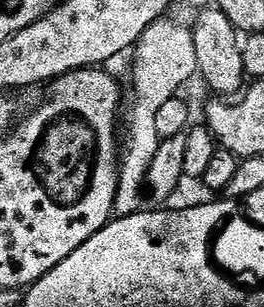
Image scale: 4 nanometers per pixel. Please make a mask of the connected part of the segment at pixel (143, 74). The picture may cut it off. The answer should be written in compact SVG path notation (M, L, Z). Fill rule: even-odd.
M163 17L156 20L148 27L138 40L134 54L136 53L136 63L134 65L134 113L132 115L132 127L135 135L130 139L130 148L125 148L120 159L120 170L118 172L118 192L114 202L114 215L134 215L137 211L143 210L145 200L148 195L148 180L150 177L150 166L152 157L155 156L158 148L162 144L162 139L157 132L157 112L165 102L175 98L179 91L192 77L195 78L198 72L198 62L196 61L196 45L193 30L171 17Z

